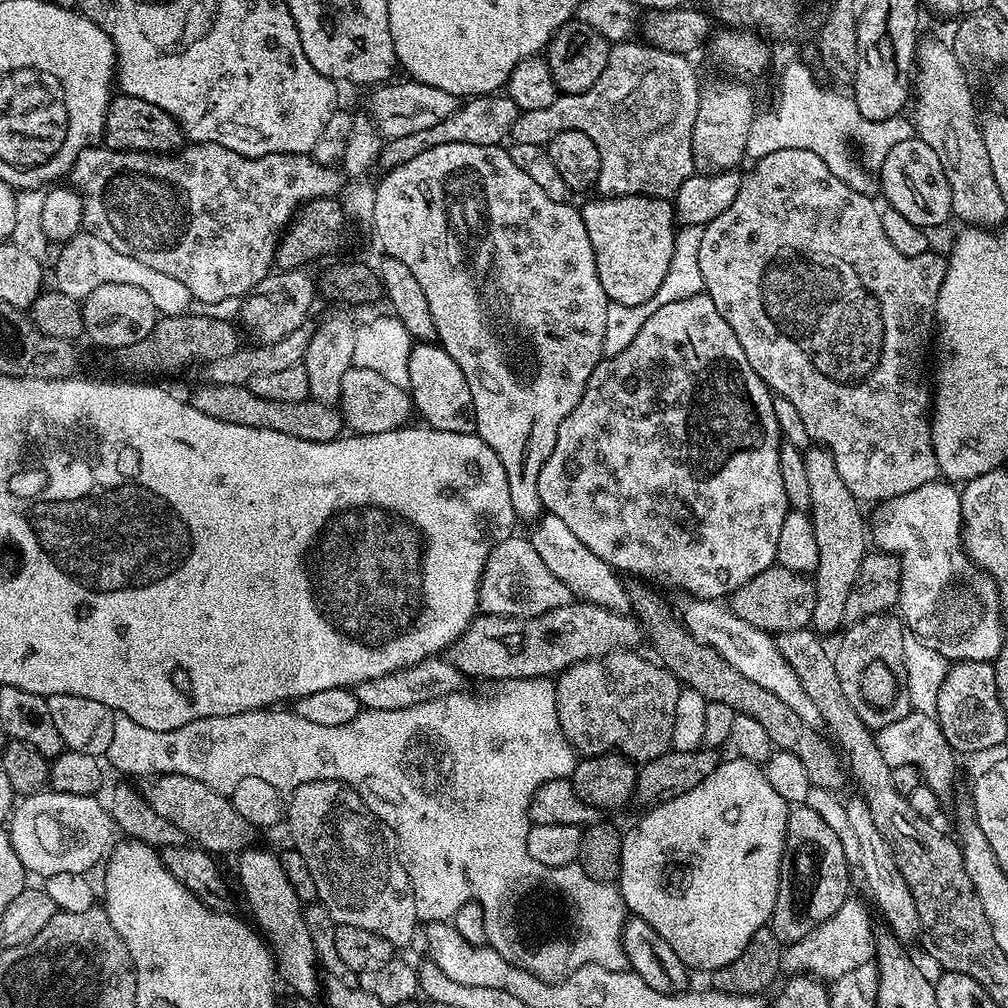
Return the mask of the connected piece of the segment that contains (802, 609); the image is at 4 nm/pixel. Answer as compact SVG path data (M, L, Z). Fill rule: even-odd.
M773 566L762 570L762 574L754 574L746 586L738 586L731 594L730 607L742 622L750 622L750 626L769 634L779 634L811 625L815 597L815 583L805 573Z

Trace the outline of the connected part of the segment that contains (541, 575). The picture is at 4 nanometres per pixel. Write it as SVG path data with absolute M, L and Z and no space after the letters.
M513 534L492 547L480 575L479 611L486 616L513 616L514 618L534 618L550 610L573 603L572 592L546 567L546 562L538 558L531 539L524 540Z

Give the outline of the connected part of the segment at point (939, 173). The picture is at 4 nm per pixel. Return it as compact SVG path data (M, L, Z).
M913 138L891 147L878 169L878 181L879 191L888 199L887 207L898 210L898 214L914 222L914 226L933 230L953 219L950 182L946 182L938 154L934 154L926 142Z

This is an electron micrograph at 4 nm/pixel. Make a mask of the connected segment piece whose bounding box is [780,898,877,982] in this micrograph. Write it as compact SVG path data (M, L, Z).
M849 898L826 922L806 934L806 938L787 945L780 954L780 967L788 974L811 974L817 980L831 982L869 963L876 954L876 937L867 906L860 900Z

